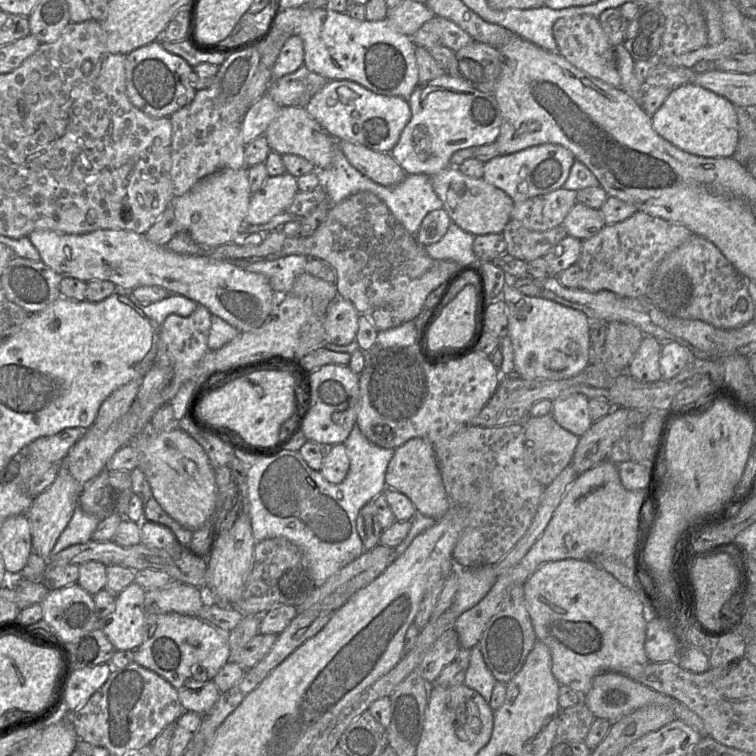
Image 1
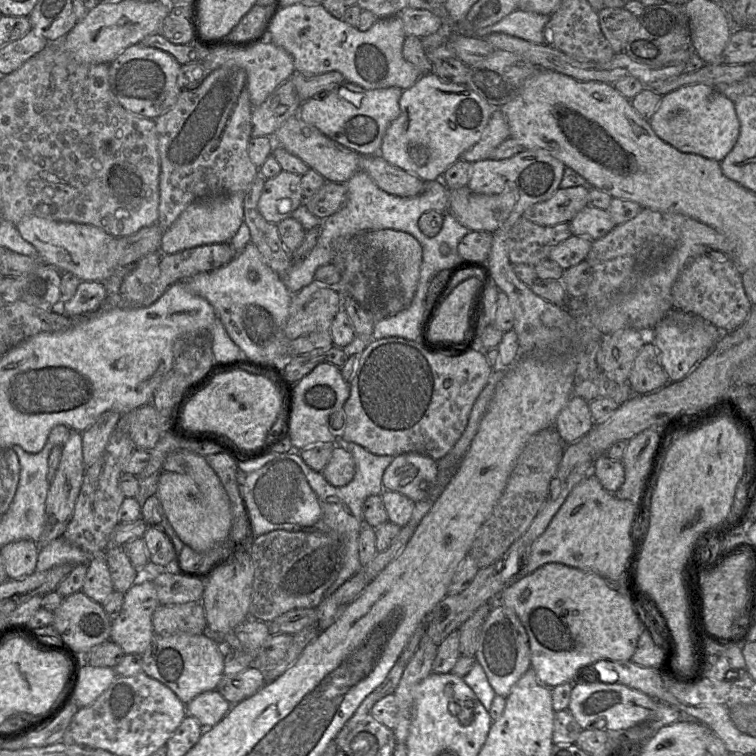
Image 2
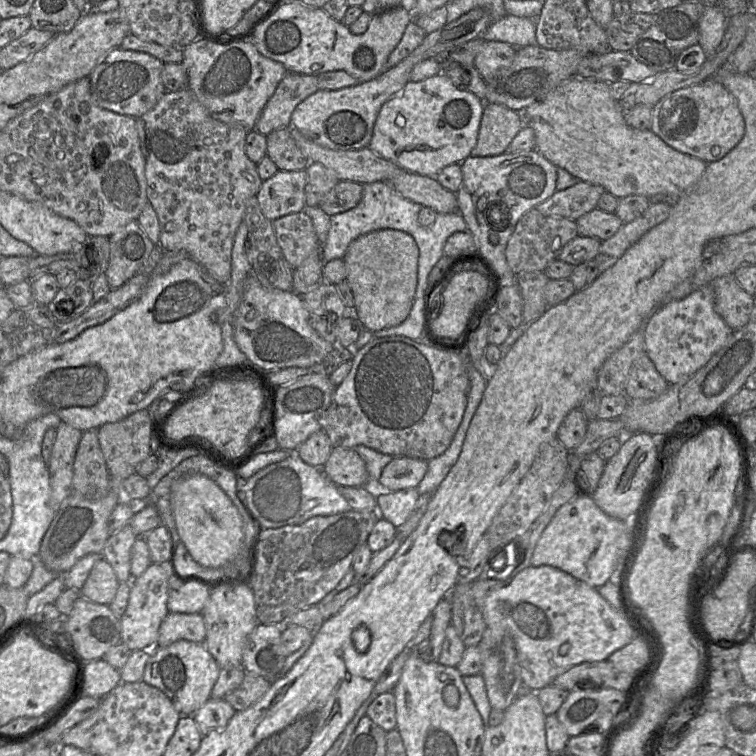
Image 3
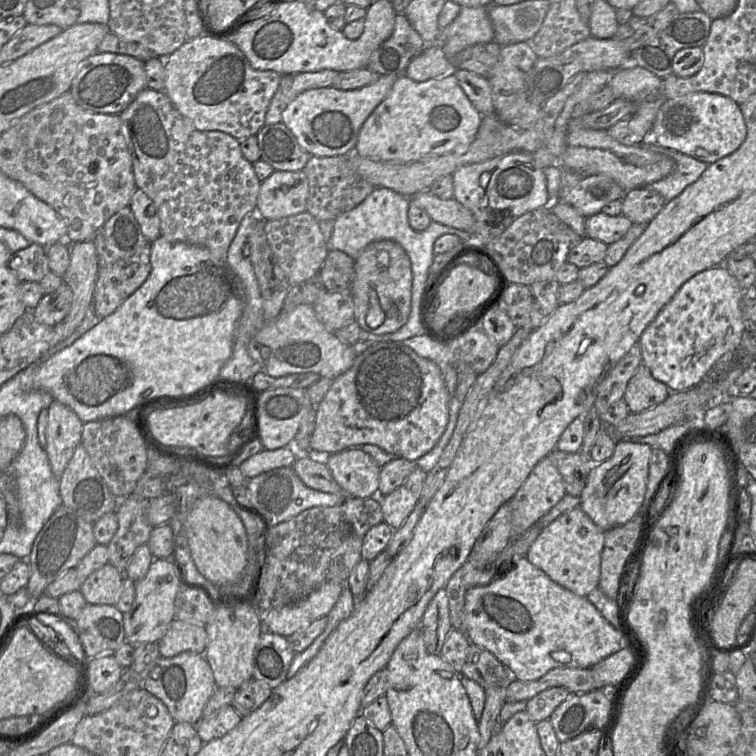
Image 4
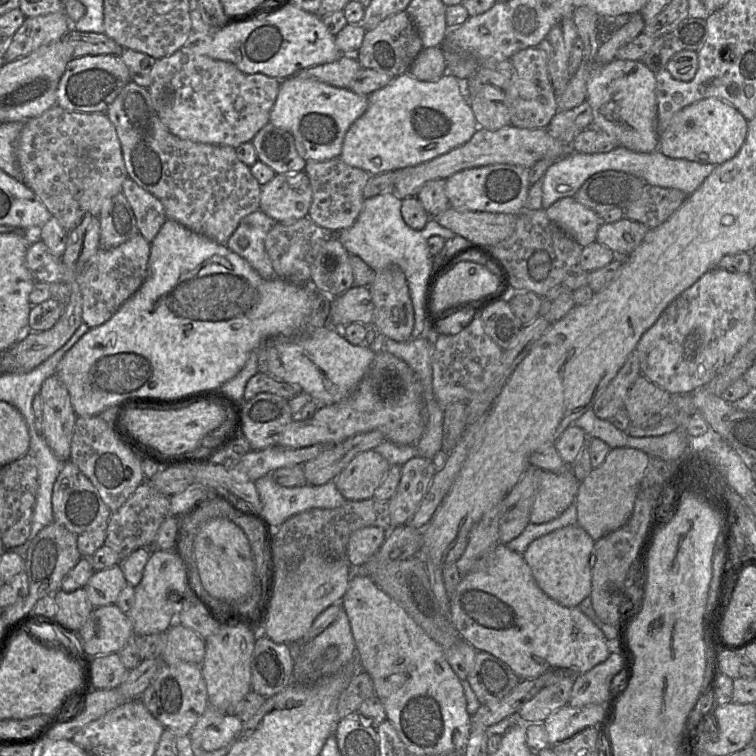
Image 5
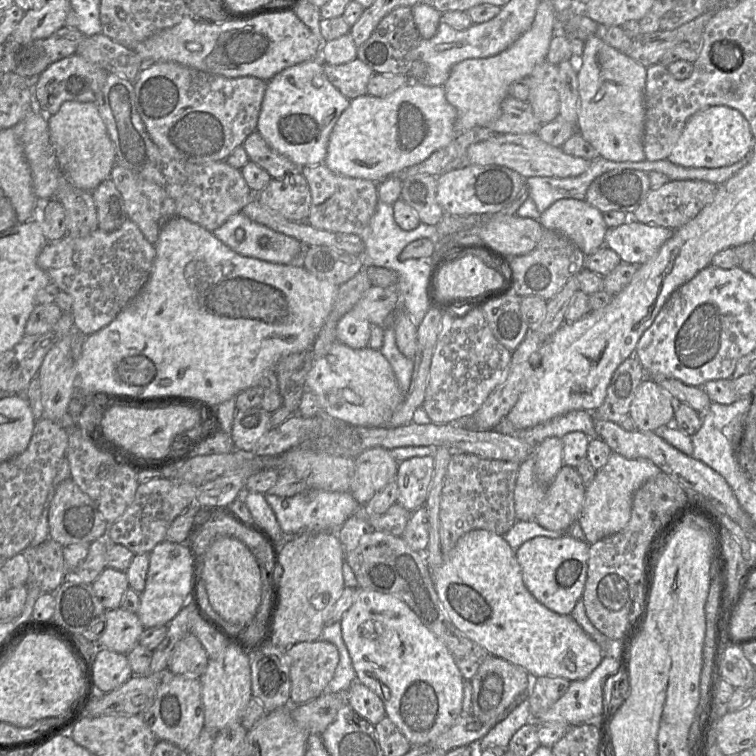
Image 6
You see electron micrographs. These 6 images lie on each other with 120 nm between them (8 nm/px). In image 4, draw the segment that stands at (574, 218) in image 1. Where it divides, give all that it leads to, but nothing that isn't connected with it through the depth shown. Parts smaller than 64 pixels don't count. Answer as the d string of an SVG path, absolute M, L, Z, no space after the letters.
M602 211L585 219L586 236L610 245L621 239L633 223L623 216L608 216Z

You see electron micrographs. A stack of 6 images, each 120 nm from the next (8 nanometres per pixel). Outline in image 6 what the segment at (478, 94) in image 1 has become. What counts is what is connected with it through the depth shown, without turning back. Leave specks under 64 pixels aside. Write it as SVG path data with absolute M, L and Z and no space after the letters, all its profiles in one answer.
M409 81L385 97L362 95L350 100L333 127L324 164L333 172L352 178L381 181L401 170L421 163L456 137L457 111L446 99L443 86L426 86Z

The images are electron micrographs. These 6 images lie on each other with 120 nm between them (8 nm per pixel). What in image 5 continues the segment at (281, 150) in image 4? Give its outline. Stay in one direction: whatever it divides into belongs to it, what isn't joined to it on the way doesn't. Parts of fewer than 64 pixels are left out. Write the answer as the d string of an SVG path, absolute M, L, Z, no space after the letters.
M266 124L251 140L258 160L269 166L276 174L304 171L306 160L295 148L291 133Z

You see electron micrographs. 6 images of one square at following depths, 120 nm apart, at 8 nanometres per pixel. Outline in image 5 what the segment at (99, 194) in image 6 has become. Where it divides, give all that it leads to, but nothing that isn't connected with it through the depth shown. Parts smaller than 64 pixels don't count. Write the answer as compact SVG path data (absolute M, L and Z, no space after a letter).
M117 193L104 203L98 218L102 249L115 248L139 234L134 213L123 193Z

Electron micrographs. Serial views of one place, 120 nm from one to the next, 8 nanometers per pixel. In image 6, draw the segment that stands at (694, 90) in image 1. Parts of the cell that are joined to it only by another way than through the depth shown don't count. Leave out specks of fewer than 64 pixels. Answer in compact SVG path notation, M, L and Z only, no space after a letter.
M710 106L693 114L668 156L668 160L686 168L722 168L741 161L752 149L755 138L745 117L728 106Z

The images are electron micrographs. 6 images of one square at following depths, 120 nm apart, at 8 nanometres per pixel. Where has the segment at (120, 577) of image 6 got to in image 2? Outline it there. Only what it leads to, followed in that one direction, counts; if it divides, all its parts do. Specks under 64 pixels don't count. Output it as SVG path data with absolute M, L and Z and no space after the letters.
M93 556L87 564L87 573L81 591L103 605L114 591L109 567L101 556Z

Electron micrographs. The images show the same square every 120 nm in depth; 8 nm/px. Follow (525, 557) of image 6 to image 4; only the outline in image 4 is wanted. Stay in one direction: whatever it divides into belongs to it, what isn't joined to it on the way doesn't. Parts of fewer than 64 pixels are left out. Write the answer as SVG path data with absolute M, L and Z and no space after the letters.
M580 506L564 512L545 527L530 546L526 557L553 581L576 595L587 595L598 587L605 530L597 526Z

